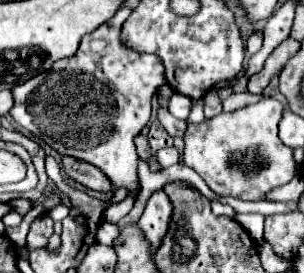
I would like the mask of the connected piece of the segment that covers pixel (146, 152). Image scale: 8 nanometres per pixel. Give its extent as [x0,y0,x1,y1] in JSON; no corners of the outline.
[136,134,152,162]

